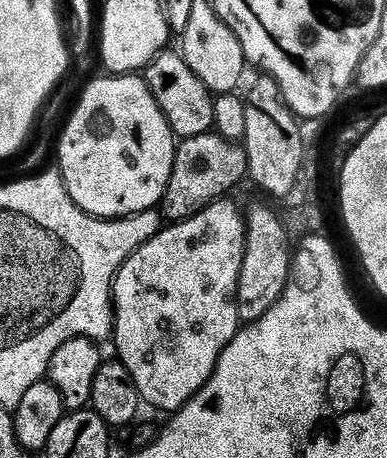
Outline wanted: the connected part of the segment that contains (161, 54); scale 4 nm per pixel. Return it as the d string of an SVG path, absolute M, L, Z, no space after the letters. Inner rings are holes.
M179 49L159 50L144 67L142 77L150 88L158 108L166 116L168 127L172 129L172 133L177 139L206 134L213 129L212 99L214 95L206 88L206 84L202 84L202 80L198 80L198 76L194 76L190 64L186 64L184 55L180 53Z

